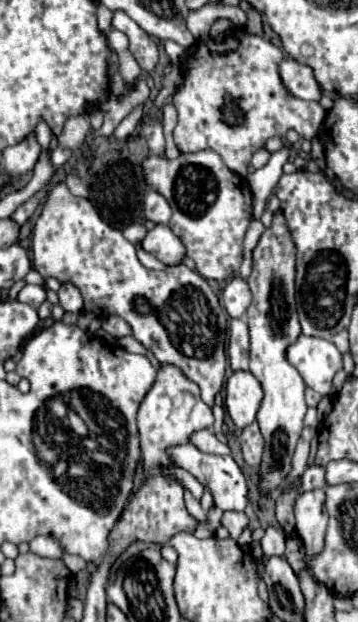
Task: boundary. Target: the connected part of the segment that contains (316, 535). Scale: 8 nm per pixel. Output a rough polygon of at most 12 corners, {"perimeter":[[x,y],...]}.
{"perimeter":[[325,491],[295,501],[297,535],[307,557],[323,551],[327,521]]}

